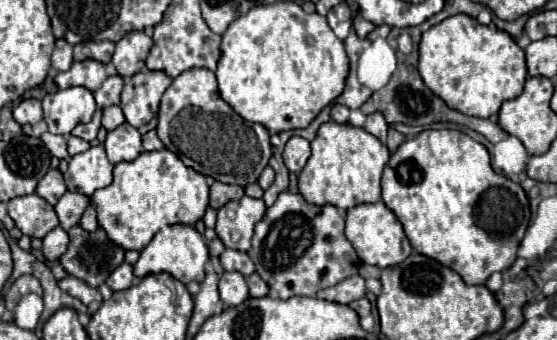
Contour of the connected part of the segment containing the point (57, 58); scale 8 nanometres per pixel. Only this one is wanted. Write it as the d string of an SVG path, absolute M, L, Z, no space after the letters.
M66 39L56 41L56 49L52 53L52 67L56 71L66 71L72 65L72 45Z

